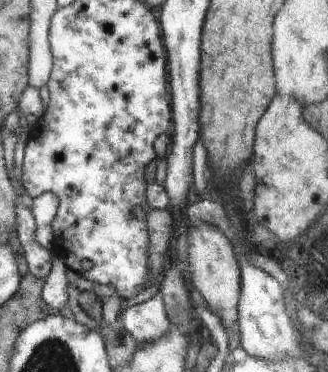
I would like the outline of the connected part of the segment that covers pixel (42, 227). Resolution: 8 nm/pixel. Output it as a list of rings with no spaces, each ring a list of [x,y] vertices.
[[[50,192],[33,199],[31,212],[35,219],[35,242],[44,249],[52,249],[52,222],[56,218],[59,202]]]

